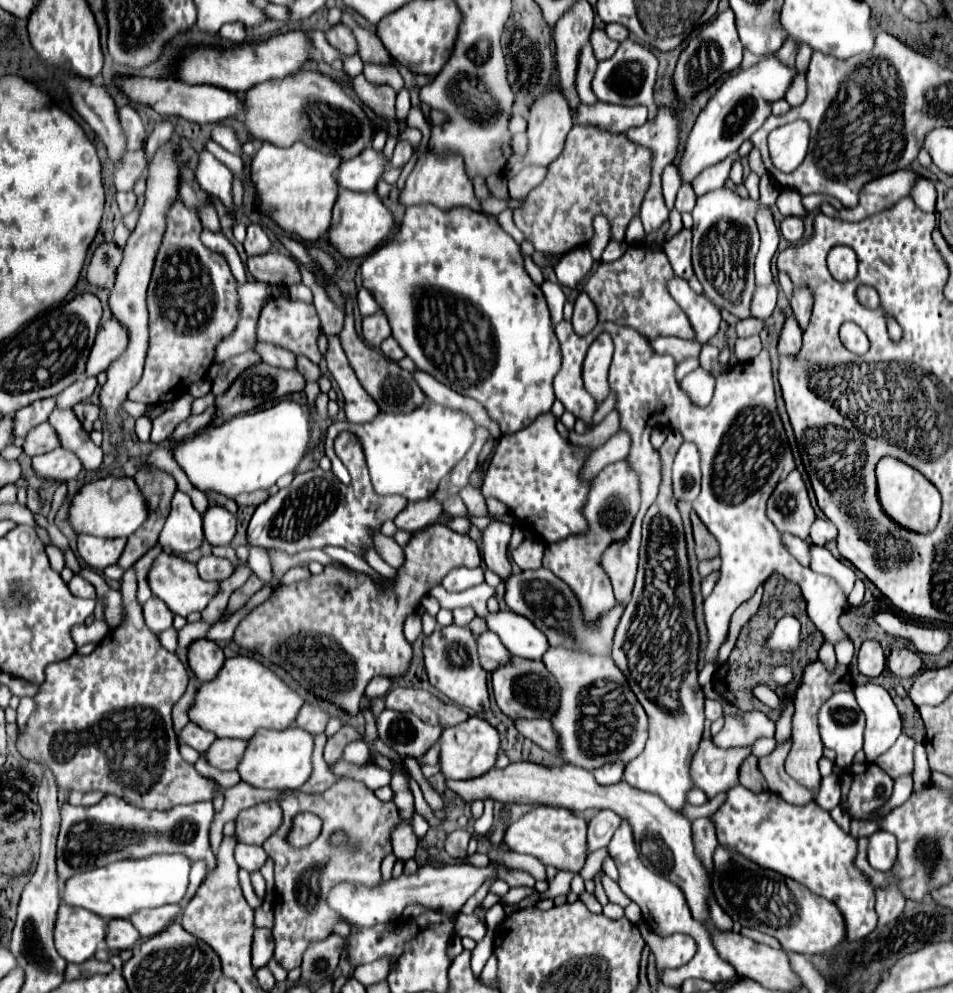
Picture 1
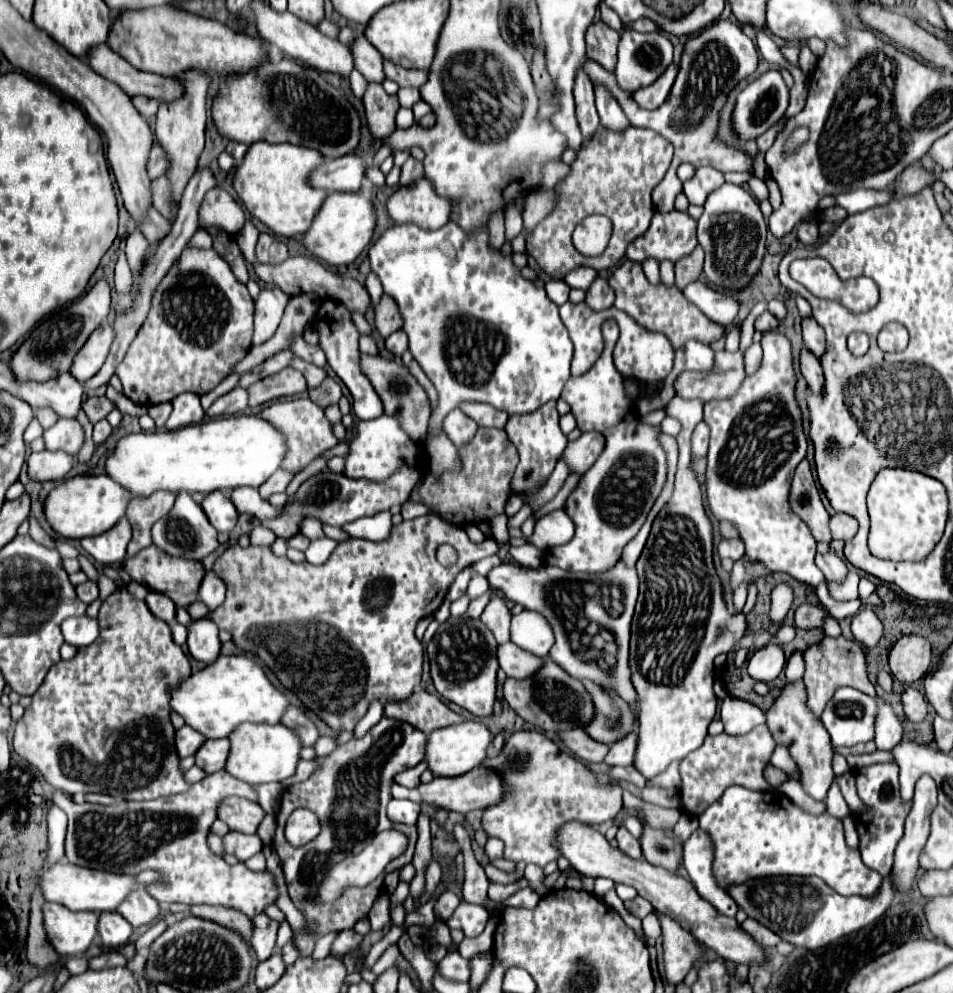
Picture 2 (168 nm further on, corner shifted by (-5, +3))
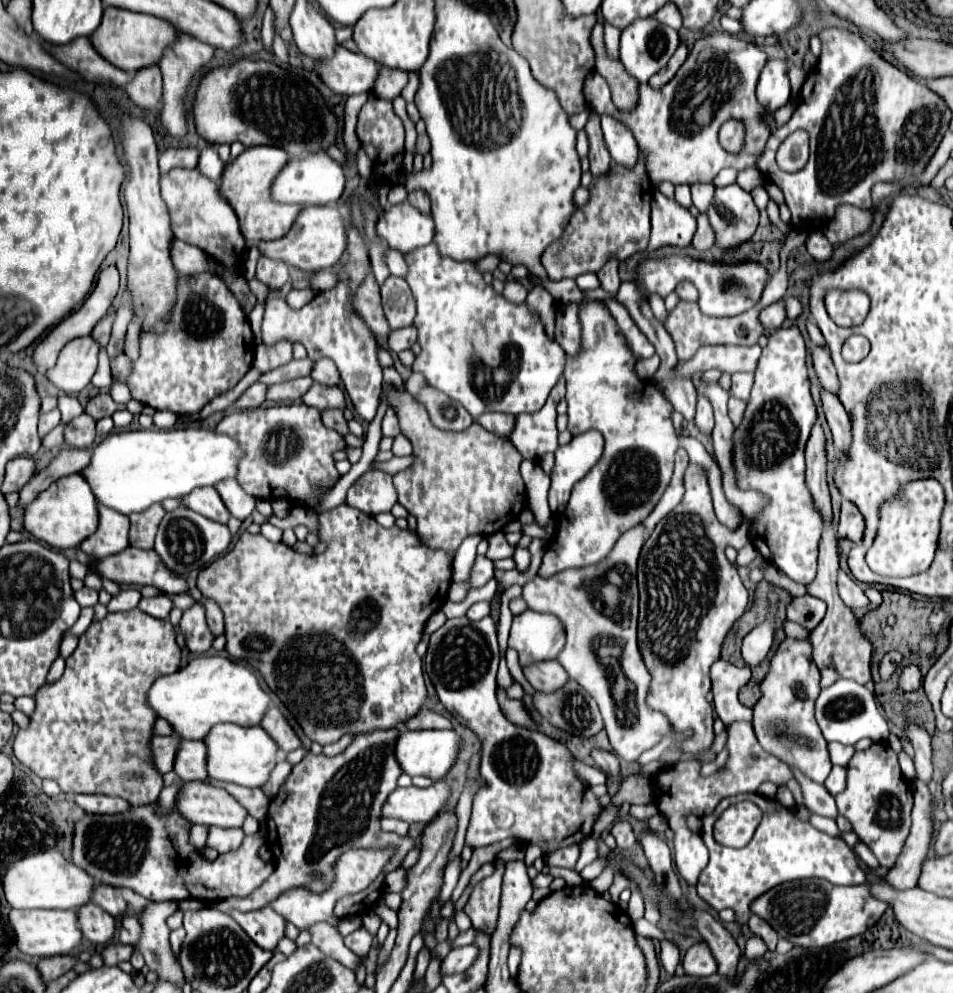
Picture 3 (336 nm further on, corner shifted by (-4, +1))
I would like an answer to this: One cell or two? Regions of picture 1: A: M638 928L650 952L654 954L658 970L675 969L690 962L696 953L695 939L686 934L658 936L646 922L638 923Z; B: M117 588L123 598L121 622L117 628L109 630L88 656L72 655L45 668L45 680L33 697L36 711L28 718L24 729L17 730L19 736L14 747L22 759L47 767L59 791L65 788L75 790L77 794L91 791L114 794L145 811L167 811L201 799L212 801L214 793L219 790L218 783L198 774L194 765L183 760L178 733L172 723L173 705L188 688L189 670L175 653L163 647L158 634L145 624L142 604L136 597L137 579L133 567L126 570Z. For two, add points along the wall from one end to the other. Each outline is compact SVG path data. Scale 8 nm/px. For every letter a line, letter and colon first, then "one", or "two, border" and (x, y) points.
A: one
B: one

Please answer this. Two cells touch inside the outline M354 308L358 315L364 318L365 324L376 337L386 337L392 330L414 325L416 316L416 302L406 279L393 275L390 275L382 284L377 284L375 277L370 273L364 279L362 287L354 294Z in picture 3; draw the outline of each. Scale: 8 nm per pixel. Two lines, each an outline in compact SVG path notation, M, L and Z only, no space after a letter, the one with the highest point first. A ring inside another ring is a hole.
M372 273L364 279L362 287L354 294L354 308L376 337L386 337L391 333L392 329L382 307L380 284L377 284Z
M390 275L380 284L382 307L393 331L414 325L416 302L406 279Z

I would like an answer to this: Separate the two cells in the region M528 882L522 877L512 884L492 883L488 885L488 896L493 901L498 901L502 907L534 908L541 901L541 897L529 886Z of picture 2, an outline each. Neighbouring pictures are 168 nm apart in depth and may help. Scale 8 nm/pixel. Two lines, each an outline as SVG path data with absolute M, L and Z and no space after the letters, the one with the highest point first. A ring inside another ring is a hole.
M522 877L520 880L512 884L503 885L501 883L492 883L488 885L488 896L493 901L498 901L500 904L502 904L506 898L511 897L511 895L513 895L513 893L515 893L517 890L528 887L528 882L529 881L527 881L526 878L524 879Z
M530 886L517 890L501 904L502 907L517 906L534 908L541 901L541 897Z

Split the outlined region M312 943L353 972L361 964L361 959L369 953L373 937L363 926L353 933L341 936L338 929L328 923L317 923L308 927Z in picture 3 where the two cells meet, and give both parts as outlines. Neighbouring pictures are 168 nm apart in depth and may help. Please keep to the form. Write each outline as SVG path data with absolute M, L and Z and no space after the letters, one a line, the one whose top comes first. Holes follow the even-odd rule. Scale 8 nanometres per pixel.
M321 922L308 927L308 929L315 946L324 951L328 957L341 962L345 967L349 966L353 972L356 971L361 964L361 959L344 945L344 936L340 935L337 928Z
M363 926L357 931L344 936L344 945L360 959L365 958L369 953L372 941L372 935Z

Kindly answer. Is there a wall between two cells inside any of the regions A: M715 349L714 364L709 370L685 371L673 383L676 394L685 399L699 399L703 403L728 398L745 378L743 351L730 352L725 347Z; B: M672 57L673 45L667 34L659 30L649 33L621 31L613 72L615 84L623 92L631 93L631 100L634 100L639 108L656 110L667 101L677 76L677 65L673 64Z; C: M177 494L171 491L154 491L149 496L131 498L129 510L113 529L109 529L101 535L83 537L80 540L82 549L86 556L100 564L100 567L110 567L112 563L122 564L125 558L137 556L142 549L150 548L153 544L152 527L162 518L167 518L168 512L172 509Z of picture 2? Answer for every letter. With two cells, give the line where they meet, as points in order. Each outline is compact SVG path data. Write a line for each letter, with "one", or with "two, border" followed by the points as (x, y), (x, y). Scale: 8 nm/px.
A: one
B: two, border (672, 64), (652, 84), (647, 84), (632, 94)
C: two, border (125, 517), (132, 529), (130, 539), (126, 545), (126, 557)

